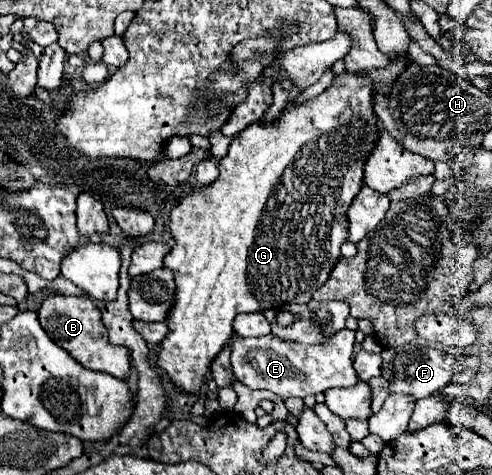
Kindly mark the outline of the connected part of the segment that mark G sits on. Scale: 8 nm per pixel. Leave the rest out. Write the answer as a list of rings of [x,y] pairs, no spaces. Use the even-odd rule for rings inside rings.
[[[396,56],[390,60],[390,64],[384,70],[366,70],[360,74],[338,74],[334,78],[334,84],[330,88],[326,88],[320,96],[300,104],[300,106],[292,106],[288,104],[282,110],[282,116],[276,122],[256,122],[250,124],[248,128],[244,128],[230,144],[230,150],[226,154],[226,158],[220,160],[220,176],[208,184],[208,186],[200,186],[196,190],[192,190],[188,196],[182,198],[180,206],[174,206],[170,212],[170,236],[174,238],[174,246],[168,252],[168,256],[164,258],[164,268],[172,270],[174,280],[176,280],[176,300],[172,304],[172,308],[168,310],[168,318],[164,320],[168,324],[168,336],[164,336],[164,340],[160,342],[160,352],[158,352],[158,360],[156,364],[166,372],[166,376],[186,394],[198,394],[202,384],[206,382],[206,374],[210,370],[212,360],[220,354],[220,350],[224,346],[230,344],[232,338],[232,322],[236,318],[236,314],[242,312],[264,312],[268,308],[276,308],[280,310],[282,306],[288,304],[306,304],[308,300],[312,300],[312,292],[316,292],[316,288],[324,286],[324,282],[328,280],[332,268],[336,266],[338,258],[340,258],[340,246],[342,242],[348,238],[348,216],[346,210],[352,204],[354,196],[360,192],[362,188],[362,180],[364,180],[364,164],[368,160],[368,156],[372,154],[372,148],[378,140],[378,118],[374,114],[374,94],[386,94],[386,90],[392,88],[394,80],[404,72],[404,68],[408,66],[408,58]]]

